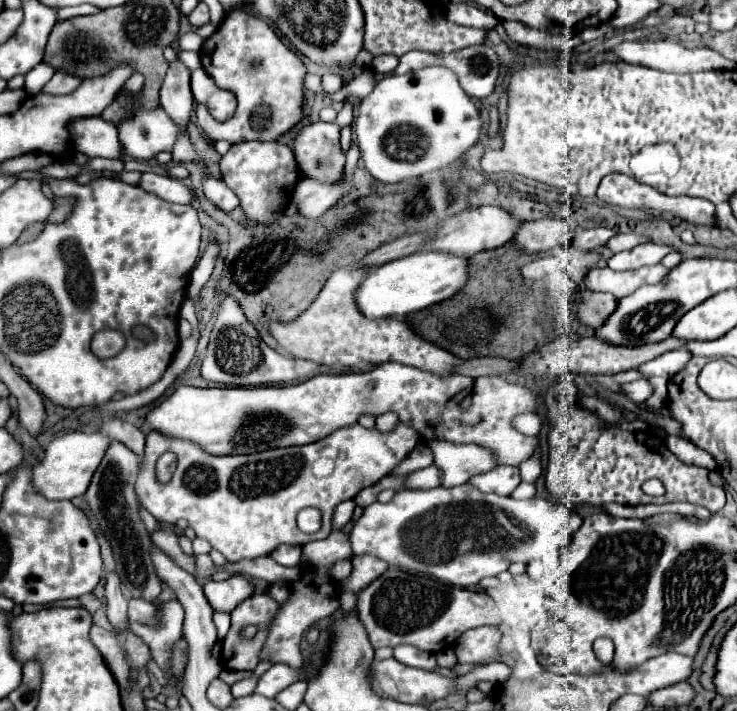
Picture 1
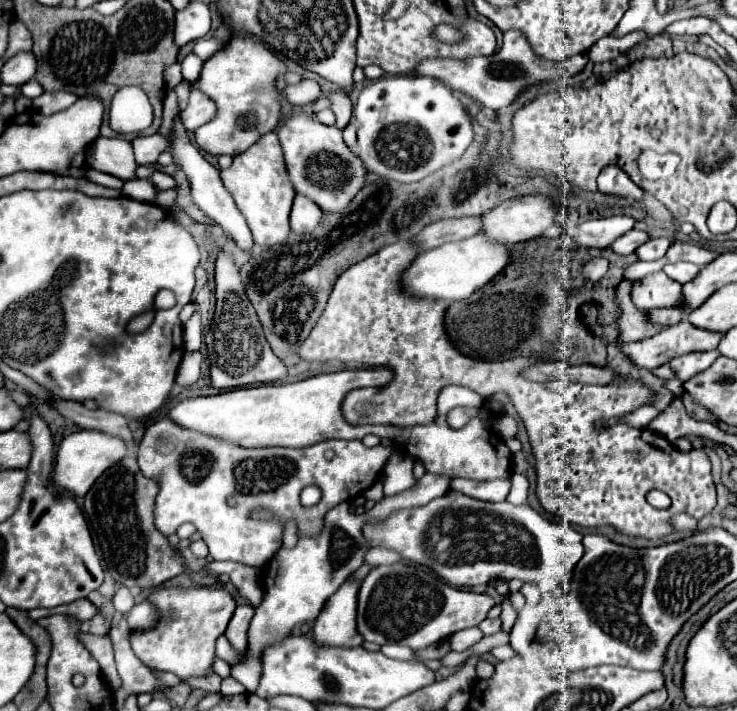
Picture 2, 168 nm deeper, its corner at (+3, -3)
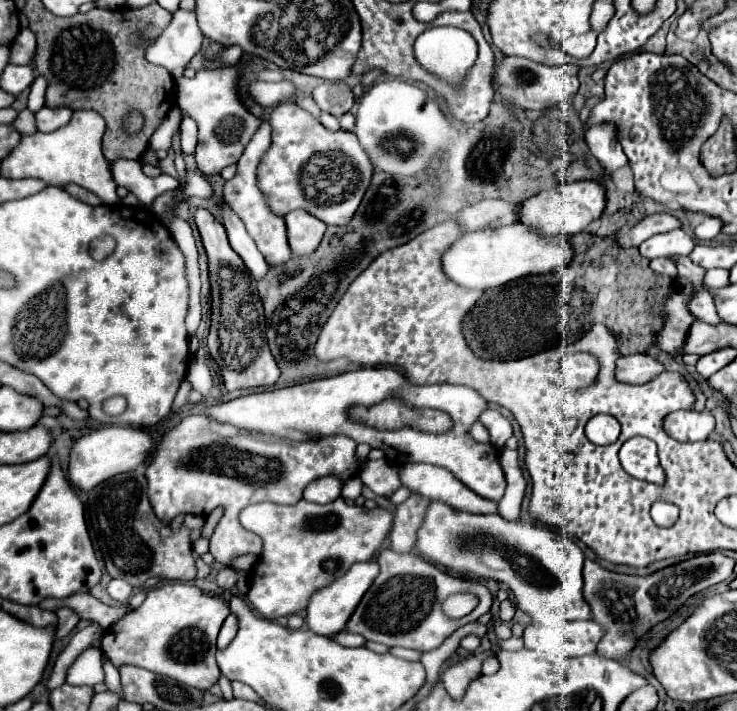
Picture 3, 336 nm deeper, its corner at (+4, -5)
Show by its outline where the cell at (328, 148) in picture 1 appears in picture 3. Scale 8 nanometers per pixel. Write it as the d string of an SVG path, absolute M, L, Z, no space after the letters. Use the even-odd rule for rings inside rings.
M293 101L275 105L269 113L269 123L273 129L271 147L257 167L257 187L265 193L269 209L279 217L293 209L305 209L327 225L347 225L373 175L373 165L355 133L325 129L319 119Z

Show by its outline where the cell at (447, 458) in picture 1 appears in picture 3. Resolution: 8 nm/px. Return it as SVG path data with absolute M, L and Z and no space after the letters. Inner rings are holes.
M341 497L327 505L317 505L301 499L297 505L275 505L275 503L255 503L241 511L241 525L263 539L263 553L253 569L253 583L247 593L249 603L265 617L277 619L285 615L295 615L307 607L309 597L325 587L331 585L337 577L341 577L353 563L369 561L381 547L385 535L393 525L393 515L385 509L375 507L373 511L359 509L357 505L347 505Z

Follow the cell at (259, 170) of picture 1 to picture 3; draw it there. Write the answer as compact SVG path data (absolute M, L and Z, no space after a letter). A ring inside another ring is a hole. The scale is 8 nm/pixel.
M263 117L259 129L255 131L255 135L251 137L249 145L245 147L239 163L237 163L237 175L225 183L225 191L223 191L223 199L225 203L237 213L237 217L245 223L249 235L253 237L253 241L257 243L259 251L263 253L263 257L267 259L269 265L283 265L289 261L291 249L287 245L287 229L285 229L285 221L281 217L277 217L275 213L269 213L271 209L265 203L263 193L257 187L257 165L265 153L265 149L269 149L271 145L271 125L269 121Z

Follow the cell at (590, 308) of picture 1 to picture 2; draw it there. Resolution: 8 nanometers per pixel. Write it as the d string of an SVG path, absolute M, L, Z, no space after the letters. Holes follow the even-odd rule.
M622 281L616 289L616 303L618 303L618 317L616 317L616 325L618 325L618 339L620 341L640 341L646 339L654 333L658 333L660 329L652 323L646 321L646 317L642 315L640 309L636 309L630 301L630 281Z

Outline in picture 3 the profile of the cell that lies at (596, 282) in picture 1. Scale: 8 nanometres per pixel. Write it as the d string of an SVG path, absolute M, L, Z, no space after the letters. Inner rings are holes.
M703 291L703 293L697 293L693 303L689 303L689 309L693 313L695 319L699 321L705 321L705 323L721 323L721 319L717 317L717 309L713 305L713 297Z

